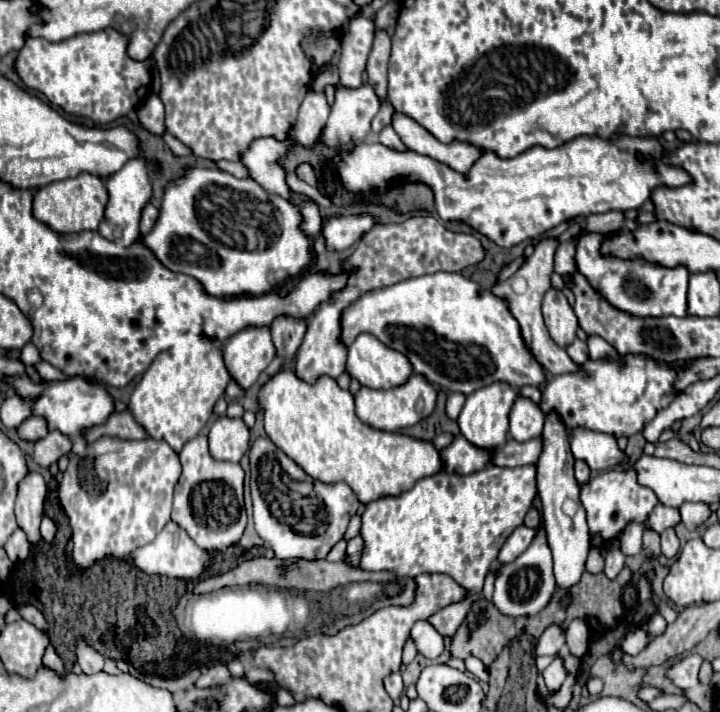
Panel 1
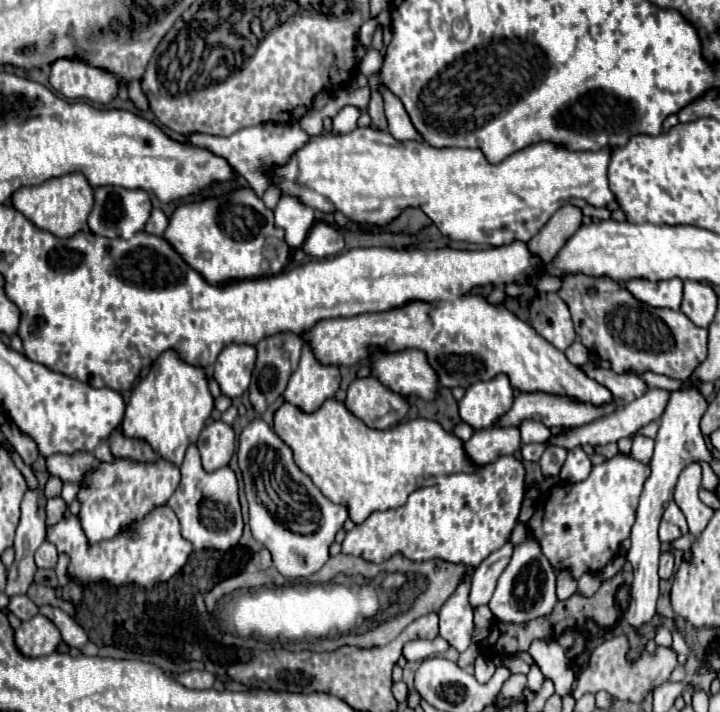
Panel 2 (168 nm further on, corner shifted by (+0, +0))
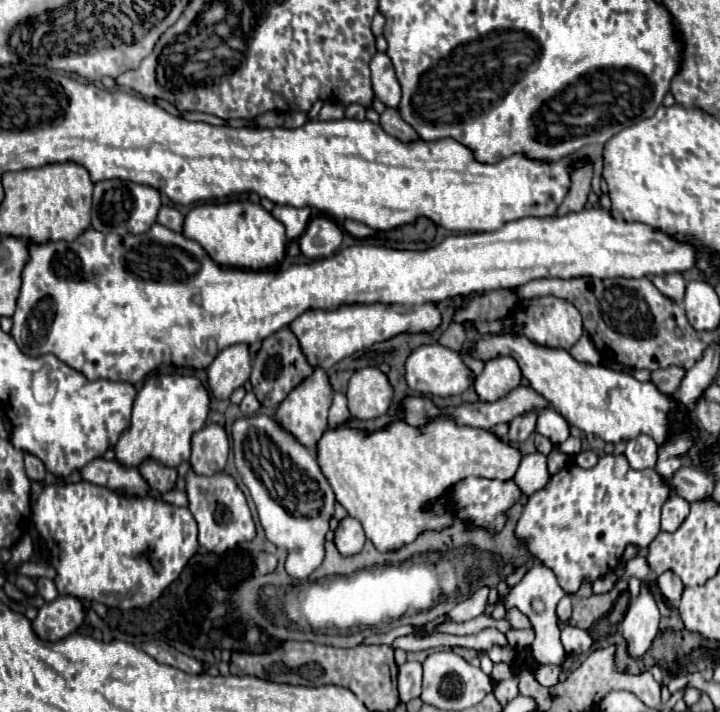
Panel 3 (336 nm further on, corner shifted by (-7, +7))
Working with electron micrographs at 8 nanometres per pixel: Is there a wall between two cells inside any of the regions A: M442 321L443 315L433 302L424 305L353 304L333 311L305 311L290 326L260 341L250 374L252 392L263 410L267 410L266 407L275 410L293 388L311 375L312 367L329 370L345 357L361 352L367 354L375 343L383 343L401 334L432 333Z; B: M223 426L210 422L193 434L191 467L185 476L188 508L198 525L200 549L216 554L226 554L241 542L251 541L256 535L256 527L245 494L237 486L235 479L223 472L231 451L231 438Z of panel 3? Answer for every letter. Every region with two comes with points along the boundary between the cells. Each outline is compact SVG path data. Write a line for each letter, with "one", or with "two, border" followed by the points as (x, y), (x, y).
A: two, border (290, 326), (290, 330), (296, 336), (305, 359), (312, 366)
B: two, border (191, 466), (199, 474), (210, 475), (215, 472), (222, 472)

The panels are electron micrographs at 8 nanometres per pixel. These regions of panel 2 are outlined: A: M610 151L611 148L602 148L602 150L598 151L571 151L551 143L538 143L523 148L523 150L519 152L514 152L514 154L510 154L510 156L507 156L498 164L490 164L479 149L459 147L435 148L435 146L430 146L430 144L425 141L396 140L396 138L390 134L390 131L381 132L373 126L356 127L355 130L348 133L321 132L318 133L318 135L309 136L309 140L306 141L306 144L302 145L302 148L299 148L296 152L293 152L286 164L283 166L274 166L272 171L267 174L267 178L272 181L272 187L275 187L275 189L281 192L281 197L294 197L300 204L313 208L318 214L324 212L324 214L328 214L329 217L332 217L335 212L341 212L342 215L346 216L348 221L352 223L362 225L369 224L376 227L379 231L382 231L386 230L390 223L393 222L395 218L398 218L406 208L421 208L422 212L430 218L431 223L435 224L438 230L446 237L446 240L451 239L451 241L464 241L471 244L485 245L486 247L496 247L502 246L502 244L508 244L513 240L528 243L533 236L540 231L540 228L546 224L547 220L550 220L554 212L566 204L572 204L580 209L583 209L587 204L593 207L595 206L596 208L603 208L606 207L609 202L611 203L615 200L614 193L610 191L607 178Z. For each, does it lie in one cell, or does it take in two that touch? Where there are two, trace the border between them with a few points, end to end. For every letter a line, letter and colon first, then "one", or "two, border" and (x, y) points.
A: one

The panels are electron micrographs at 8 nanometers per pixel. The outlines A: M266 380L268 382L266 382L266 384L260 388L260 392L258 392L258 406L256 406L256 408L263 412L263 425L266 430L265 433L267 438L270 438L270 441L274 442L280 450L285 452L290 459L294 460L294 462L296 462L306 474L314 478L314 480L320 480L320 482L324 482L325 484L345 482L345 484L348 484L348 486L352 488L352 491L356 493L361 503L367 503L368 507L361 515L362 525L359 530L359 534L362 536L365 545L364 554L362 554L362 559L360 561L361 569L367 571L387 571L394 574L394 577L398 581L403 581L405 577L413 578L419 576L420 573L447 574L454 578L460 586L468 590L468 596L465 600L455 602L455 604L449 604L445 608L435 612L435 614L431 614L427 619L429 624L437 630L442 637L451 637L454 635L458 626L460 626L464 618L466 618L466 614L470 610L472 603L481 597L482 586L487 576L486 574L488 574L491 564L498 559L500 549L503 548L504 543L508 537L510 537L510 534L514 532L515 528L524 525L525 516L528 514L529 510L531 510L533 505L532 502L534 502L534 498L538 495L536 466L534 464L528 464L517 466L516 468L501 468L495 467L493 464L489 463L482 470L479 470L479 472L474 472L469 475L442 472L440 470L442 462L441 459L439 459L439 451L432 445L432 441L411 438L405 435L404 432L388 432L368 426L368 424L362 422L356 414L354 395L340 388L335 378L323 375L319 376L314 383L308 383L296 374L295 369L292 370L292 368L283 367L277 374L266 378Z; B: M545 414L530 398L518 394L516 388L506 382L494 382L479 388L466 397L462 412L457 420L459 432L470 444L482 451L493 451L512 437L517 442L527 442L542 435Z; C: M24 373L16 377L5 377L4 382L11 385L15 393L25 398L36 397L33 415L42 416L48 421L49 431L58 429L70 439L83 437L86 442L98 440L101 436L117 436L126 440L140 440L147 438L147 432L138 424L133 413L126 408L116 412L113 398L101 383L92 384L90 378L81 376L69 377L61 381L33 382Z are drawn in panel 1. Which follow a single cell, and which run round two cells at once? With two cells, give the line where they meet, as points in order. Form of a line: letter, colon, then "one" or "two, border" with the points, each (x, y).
A: two, border (439, 469), (436, 473), (418, 479), (409, 488), (395, 495), (382, 495), (367, 503)
B: two, border (517, 393), (509, 409), (508, 435)
C: two, border (113, 410), (101, 423), (87, 427), (80, 434), (81, 436)

